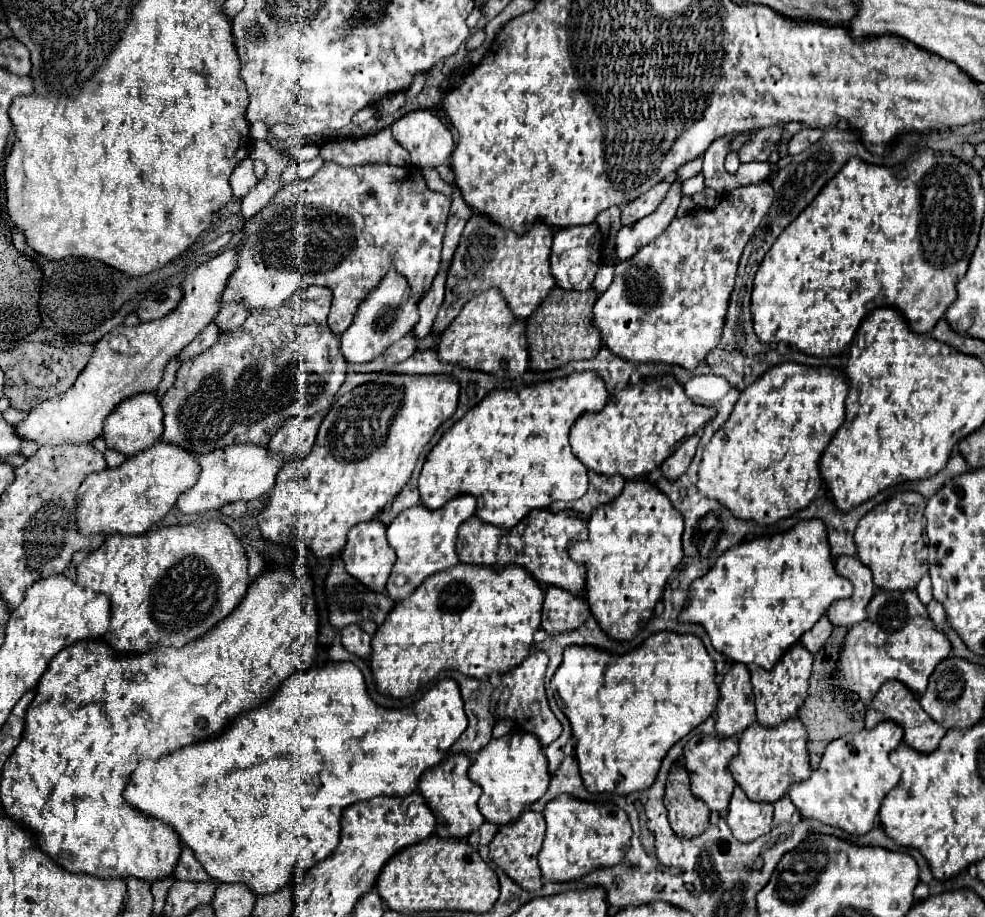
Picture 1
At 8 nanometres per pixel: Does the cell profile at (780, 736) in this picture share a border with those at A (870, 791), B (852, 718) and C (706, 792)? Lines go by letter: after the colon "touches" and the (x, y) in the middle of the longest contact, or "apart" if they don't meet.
A: touches (799, 781)
B: touches (806, 742)
C: touches (730, 762)

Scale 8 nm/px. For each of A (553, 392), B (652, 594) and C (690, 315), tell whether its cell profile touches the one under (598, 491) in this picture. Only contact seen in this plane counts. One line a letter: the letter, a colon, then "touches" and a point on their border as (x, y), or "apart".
A: touches (586, 490)
B: touches (607, 503)
C: apart

